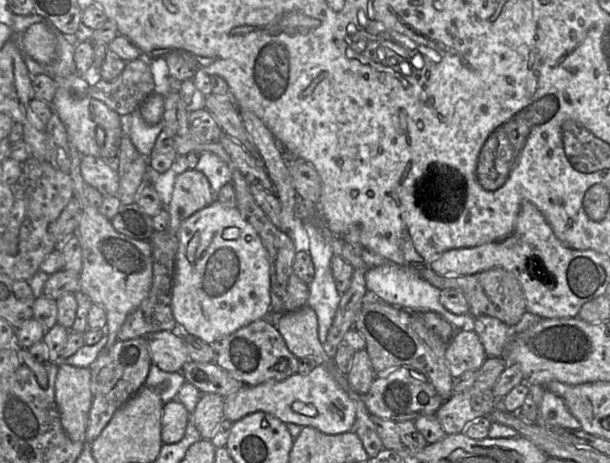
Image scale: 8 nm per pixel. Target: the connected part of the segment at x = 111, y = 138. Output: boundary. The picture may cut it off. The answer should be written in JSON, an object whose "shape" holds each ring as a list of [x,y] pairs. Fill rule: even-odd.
{"shape":[[[79,73],[66,77],[55,77],[56,93],[52,106],[62,123],[64,124],[68,141],[74,144],[81,156],[94,156],[106,161],[113,161],[119,152],[122,138],[121,116],[109,108],[104,102],[89,95],[89,84]],[[97,130],[105,132],[105,142],[103,146],[97,143]]]}

